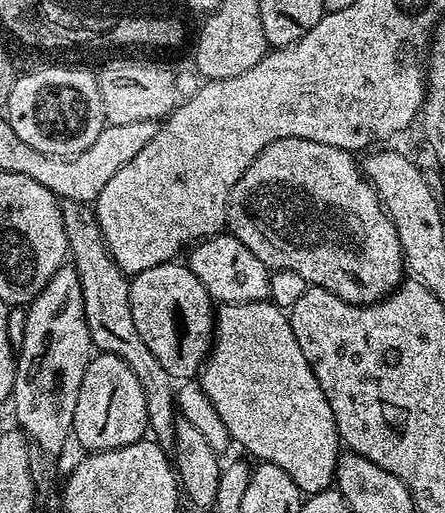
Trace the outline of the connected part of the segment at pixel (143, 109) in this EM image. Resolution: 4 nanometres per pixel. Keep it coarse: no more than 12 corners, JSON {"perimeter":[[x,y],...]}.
{"perimeter":[[142,59],[103,62],[107,124],[162,121],[180,92],[173,70]]}

